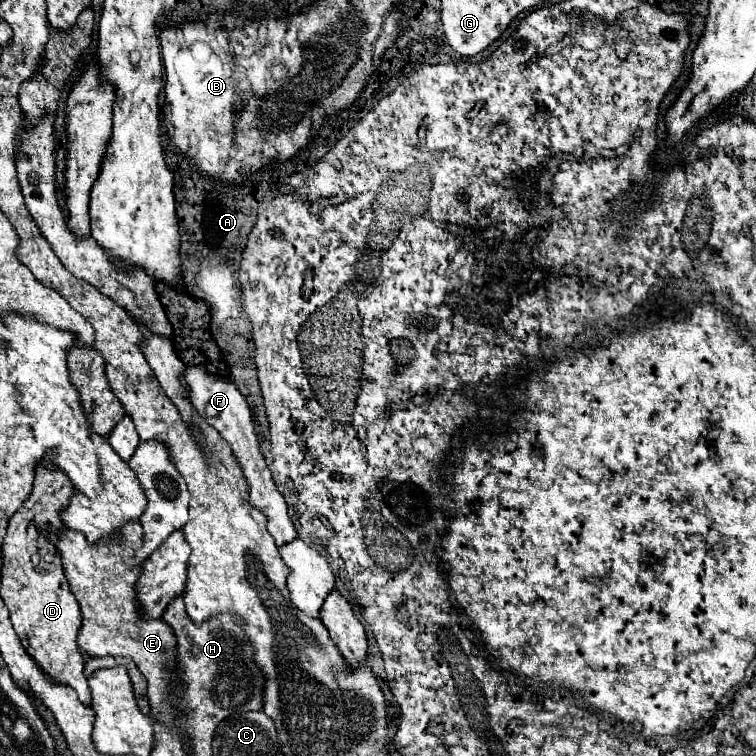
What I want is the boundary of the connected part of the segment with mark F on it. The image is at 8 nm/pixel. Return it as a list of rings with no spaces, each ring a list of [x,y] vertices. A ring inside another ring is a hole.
[[[203,365],[187,367],[185,369],[185,381],[187,381],[187,387],[189,387],[189,399],[191,399],[193,407],[197,409],[197,413],[201,415],[201,419],[205,419],[211,427],[215,427],[219,431],[219,435],[231,445],[235,457],[241,461],[243,473],[245,473],[247,483],[249,483],[249,501],[251,501],[251,505],[255,505],[259,511],[265,513],[267,531],[273,535],[277,547],[281,547],[283,543],[295,539],[297,533],[295,533],[293,521],[287,515],[285,499],[277,491],[275,481],[271,477],[271,471],[267,469],[265,457],[259,449],[257,435],[255,435],[255,429],[253,429],[251,409],[249,409],[245,397],[241,395],[241,391],[237,389],[237,385],[231,379],[217,377],[213,373],[209,373]]]

